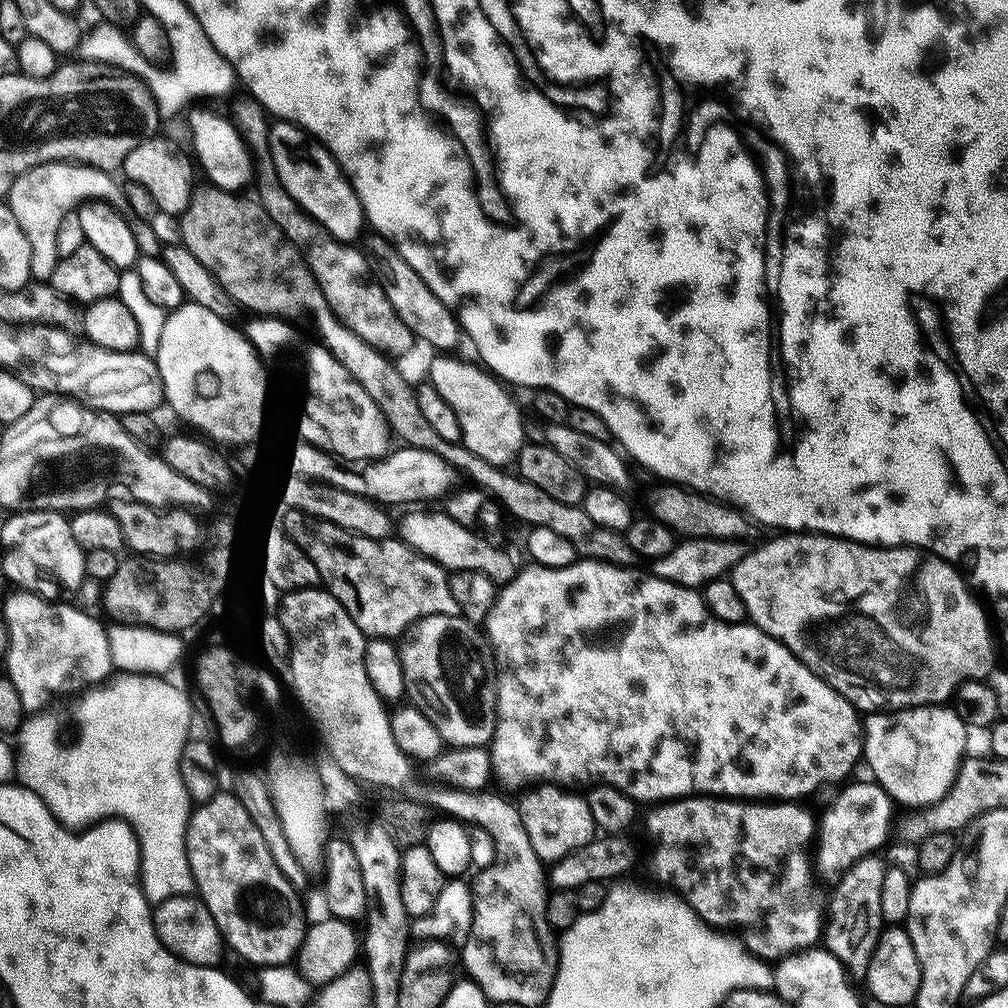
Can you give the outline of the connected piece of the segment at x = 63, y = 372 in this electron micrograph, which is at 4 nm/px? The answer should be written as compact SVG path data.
M81 343L81 348L68 348L52 360L52 368L64 383L63 395L86 408L109 414L126 412L151 413L164 400L164 384L155 359L139 350L111 352L94 344Z

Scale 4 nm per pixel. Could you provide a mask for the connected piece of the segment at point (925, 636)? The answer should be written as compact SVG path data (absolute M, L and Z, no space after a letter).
M794 532L776 534L773 540L765 542L761 548L753 547L732 568L730 579L734 590L742 598L748 611L747 619L785 644L810 671L823 676L825 682L838 694L842 694L861 713L879 712L884 709L895 710L918 704L944 704L951 701L956 688L965 680L983 681L993 671L992 663L996 660L996 652L992 649L994 632L988 629L988 620L984 617L985 605L971 596L969 585L955 572L953 565L932 552L921 551L911 546L889 548L874 544L860 544L856 540L844 540L840 536L826 536L818 532Z

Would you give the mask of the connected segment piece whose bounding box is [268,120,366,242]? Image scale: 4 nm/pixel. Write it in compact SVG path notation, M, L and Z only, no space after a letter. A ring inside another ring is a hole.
M276 120L268 130L270 158L282 186L336 240L356 242L360 236L360 227L365 227L364 208L356 197L352 183L336 165L336 160L304 129L289 120Z

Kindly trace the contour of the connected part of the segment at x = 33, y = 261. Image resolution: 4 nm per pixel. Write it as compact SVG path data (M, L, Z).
M54 160L50 164L34 166L26 174L22 174L16 179L12 189L8 191L6 203L14 214L14 218L18 218L18 226L22 226L22 234L26 234L26 242L30 242L30 270L32 271L33 281L51 281L54 266L61 258L58 254L58 225L62 223L62 218L66 218L66 214L77 211L81 204L91 200L123 201L124 190L121 181L116 181L116 178L113 173L91 168L89 164Z

